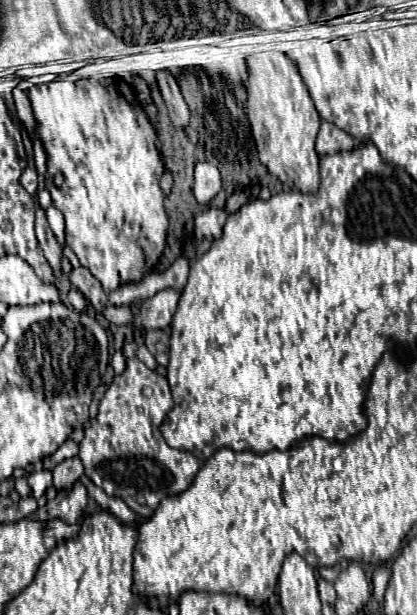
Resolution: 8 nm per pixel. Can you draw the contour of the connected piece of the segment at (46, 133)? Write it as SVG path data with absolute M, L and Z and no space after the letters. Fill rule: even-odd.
M53 80L33 86L27 96L37 122L35 138L41 140L47 154L45 188L53 198L53 206L65 216L67 246L77 254L81 266L103 284L105 292L127 282L139 282L155 268L163 254L169 220L159 188L165 164L155 146L155 128L143 112L133 88L123 80L117 80L115 86L105 86L97 80ZM57 172L63 172L65 176L61 188L53 186L53 176Z

